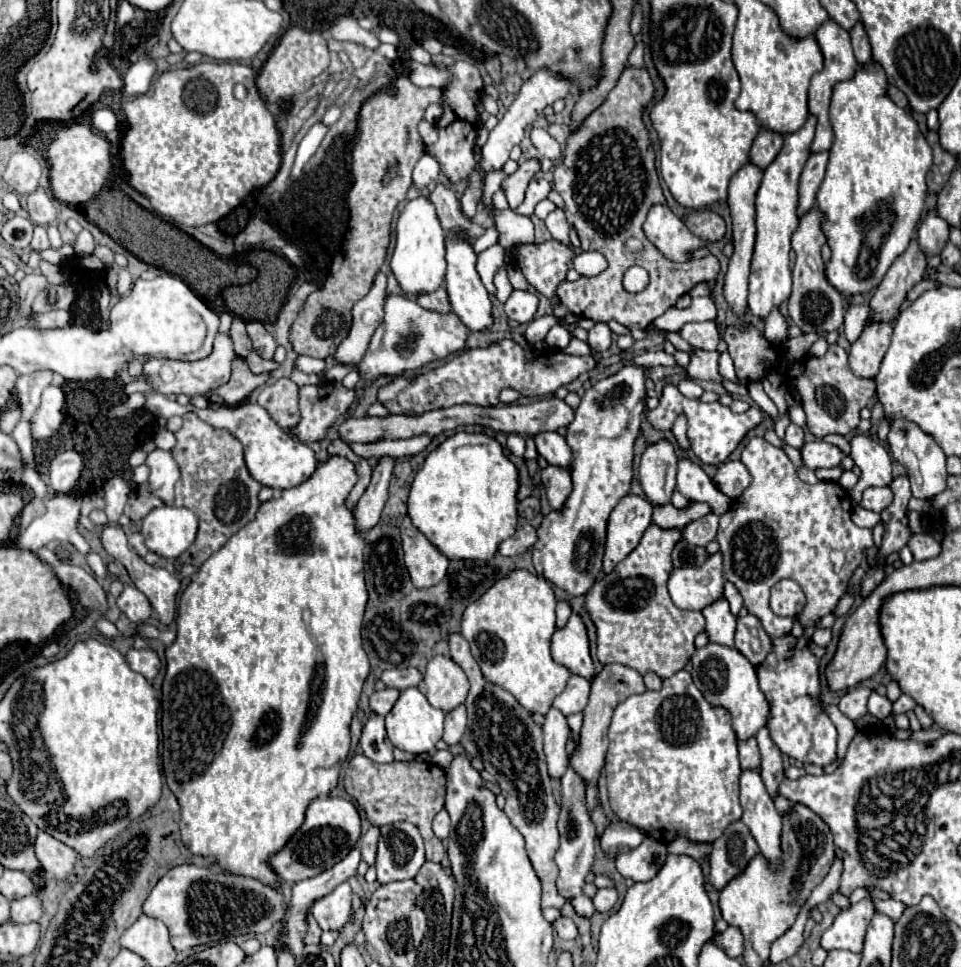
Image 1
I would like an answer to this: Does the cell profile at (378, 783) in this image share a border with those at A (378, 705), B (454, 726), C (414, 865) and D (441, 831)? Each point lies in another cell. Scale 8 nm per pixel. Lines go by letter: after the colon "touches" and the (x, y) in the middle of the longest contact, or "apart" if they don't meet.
A: apart
B: apart
C: touches (416, 828)
D: touches (432, 827)

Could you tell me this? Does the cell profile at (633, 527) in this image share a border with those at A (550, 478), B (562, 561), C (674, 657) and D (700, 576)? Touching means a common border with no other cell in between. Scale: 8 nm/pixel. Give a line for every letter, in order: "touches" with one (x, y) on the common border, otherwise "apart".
A: apart
B: touches (606, 528)
C: touches (630, 551)
D: apart

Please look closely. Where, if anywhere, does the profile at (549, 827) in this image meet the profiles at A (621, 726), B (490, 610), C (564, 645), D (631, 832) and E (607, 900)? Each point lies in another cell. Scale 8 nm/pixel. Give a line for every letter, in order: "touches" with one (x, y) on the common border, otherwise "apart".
A: apart
B: touches (492, 682)
C: apart
D: apart
E: apart

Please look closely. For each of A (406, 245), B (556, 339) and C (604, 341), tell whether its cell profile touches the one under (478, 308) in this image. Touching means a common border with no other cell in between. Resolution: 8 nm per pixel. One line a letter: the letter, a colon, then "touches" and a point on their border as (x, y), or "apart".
A: touches (445, 260)
B: apart
C: apart

